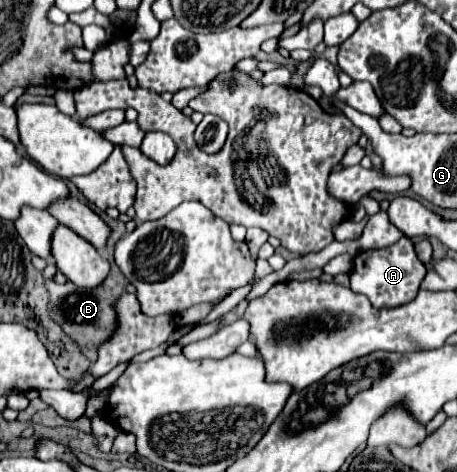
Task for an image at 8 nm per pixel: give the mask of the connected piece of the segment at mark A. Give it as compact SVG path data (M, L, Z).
M401 237L397 243L389 247L367 249L355 255L353 271L351 271L351 289L355 293L365 295L373 303L373 307L391 309L415 299L423 273L425 273L425 265L419 261L413 249L413 241L409 237Z

